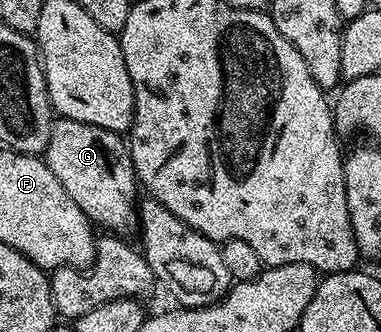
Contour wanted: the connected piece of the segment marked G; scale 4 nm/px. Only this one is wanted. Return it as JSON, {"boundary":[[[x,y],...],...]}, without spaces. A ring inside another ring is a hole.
{"boundary":[[[60,117],[52,124],[52,136],[42,158],[50,169],[50,173],[54,173],[54,177],[58,177],[58,181],[62,181],[62,189],[66,189],[66,193],[70,193],[74,205],[78,205],[78,209],[82,209],[82,213],[88,218],[89,223],[97,228],[104,227],[100,229],[114,235],[132,237],[140,230],[138,199],[132,196],[135,191],[138,191],[138,183],[134,178],[129,148],[126,146],[125,140],[123,143],[120,139],[123,138],[117,132]]]}

